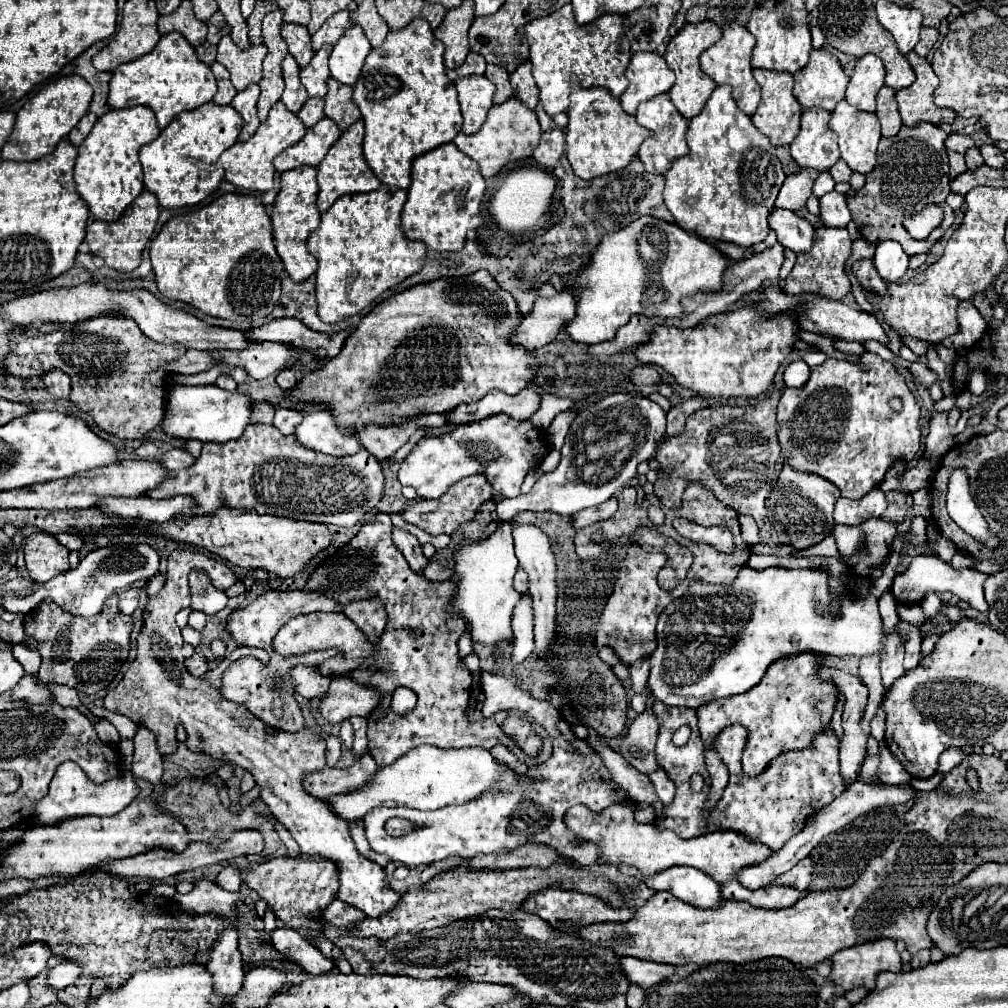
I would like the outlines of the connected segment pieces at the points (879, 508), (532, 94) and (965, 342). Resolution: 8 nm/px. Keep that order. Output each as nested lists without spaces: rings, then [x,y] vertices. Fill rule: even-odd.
[[[874,488],[860,500],[838,498],[834,508],[834,522],[846,526],[860,526],[870,518],[882,518],[884,512],[886,512],[884,492],[880,488]]]
[[[524,62],[516,68],[516,72],[510,76],[510,84],[512,84],[514,96],[522,100],[530,110],[534,110],[538,104],[538,86],[532,78],[530,62]]]
[[[970,300],[958,304],[958,318],[960,330],[942,342],[946,348],[970,348],[986,334],[986,320],[980,316]]]

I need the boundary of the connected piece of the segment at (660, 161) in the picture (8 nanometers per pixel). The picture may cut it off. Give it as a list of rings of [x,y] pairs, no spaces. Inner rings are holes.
[[[660,94],[660,96],[654,96],[646,102],[642,102],[634,116],[636,116],[636,122],[640,126],[654,132],[650,138],[644,140],[644,144],[640,146],[640,152],[638,152],[638,158],[644,162],[646,172],[664,174],[672,166],[672,160],[688,154],[688,144],[686,144],[686,138],[684,138],[686,128],[688,128],[688,120],[674,108],[668,94]]]

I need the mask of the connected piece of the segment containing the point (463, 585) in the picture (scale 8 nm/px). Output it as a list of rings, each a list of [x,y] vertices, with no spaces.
[[[500,524],[498,530],[484,540],[468,540],[462,538],[460,546],[454,552],[454,576],[456,576],[456,592],[446,606],[446,614],[454,618],[462,618],[464,624],[472,630],[470,638],[474,644],[484,644],[492,650],[502,644],[512,644],[512,612],[522,594],[518,594],[512,586],[516,556],[512,546],[512,526]]]

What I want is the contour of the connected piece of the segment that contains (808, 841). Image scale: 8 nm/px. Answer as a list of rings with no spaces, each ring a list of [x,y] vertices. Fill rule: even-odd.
[[[854,782],[854,784],[850,784],[850,786],[842,792],[842,796],[838,796],[834,802],[830,802],[828,806],[824,806],[824,808],[814,816],[814,820],[810,820],[810,824],[806,824],[802,832],[798,832],[794,838],[790,838],[790,840],[786,842],[786,846],[782,846],[772,858],[768,858],[766,862],[762,862],[762,864],[758,864],[758,866],[746,868],[746,870],[738,876],[738,880],[740,880],[742,886],[746,886],[746,888],[754,888],[754,890],[764,888],[764,886],[768,886],[768,884],[774,880],[774,876],[790,870],[790,866],[794,866],[798,860],[806,858],[806,856],[810,854],[810,850],[812,850],[826,834],[844,828],[846,824],[850,824],[850,822],[852,822],[854,818],[858,818],[860,814],[866,814],[866,812],[876,810],[876,808],[882,808],[882,806],[904,804],[904,802],[914,800],[914,798],[916,798],[916,790],[906,788],[906,786],[888,786],[888,784],[876,786],[876,784]]]

